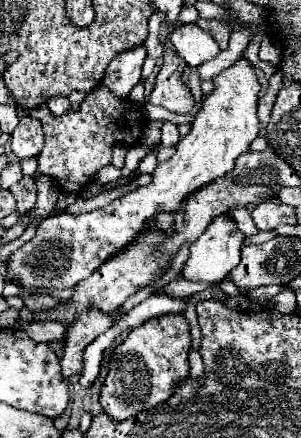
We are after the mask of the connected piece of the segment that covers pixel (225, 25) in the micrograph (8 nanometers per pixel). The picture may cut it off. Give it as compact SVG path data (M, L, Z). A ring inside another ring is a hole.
M199 19L195 25L201 27L203 31L209 31L215 37L215 41L219 41L219 47L227 49L229 35L231 35L231 23L229 21L223 21L223 19L211 19L211 21Z

